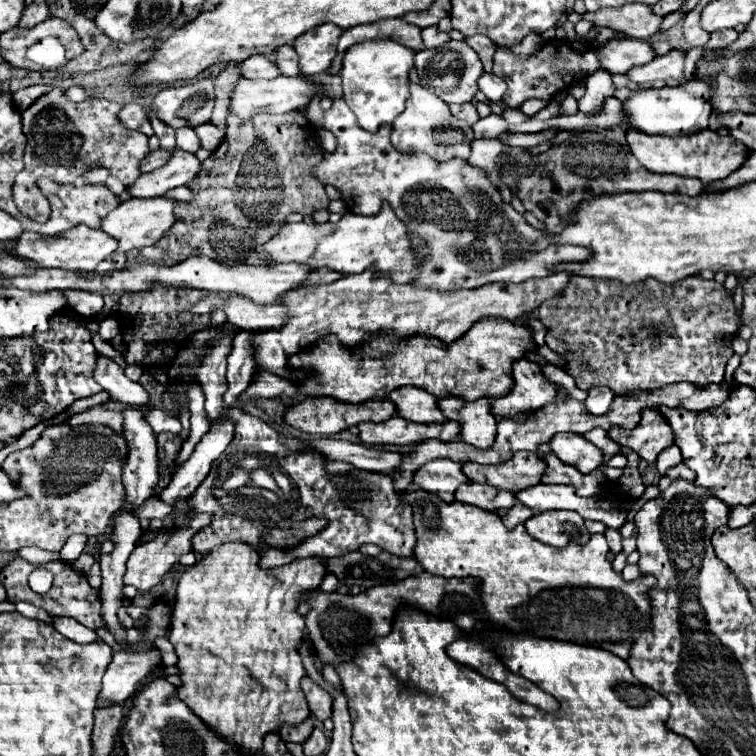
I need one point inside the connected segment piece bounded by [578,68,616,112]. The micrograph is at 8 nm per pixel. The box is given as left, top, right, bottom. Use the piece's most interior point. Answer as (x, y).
(596, 92)

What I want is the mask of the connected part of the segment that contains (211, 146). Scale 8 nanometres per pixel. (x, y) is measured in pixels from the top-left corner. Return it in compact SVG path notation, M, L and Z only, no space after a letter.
M206 122L202 126L196 126L194 132L196 132L198 140L200 140L200 146L206 148L206 150L210 150L210 152L214 152L220 146L222 138L224 138L224 134L212 122Z

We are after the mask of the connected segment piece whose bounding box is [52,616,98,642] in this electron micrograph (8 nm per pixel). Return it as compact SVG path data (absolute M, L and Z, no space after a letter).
M66 616L62 618L52 618L54 622L54 628L60 630L60 634L64 634L68 640L76 640L76 642L92 642L98 638L98 634L94 630L88 630L84 628L80 622L76 620L70 620Z

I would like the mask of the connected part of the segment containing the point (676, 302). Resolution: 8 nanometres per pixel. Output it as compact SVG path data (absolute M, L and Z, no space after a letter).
M572 276L558 296L546 300L538 308L538 314L548 328L546 346L566 356L566 372L576 380L576 386L580 390L608 386L616 396L662 388L674 382L692 382L696 386L720 382L724 366L732 356L732 338L738 332L738 316L732 298L728 298L724 286L718 286L716 280L704 280L702 276L688 276L688 280L670 286L658 280L612 286L606 280Z

